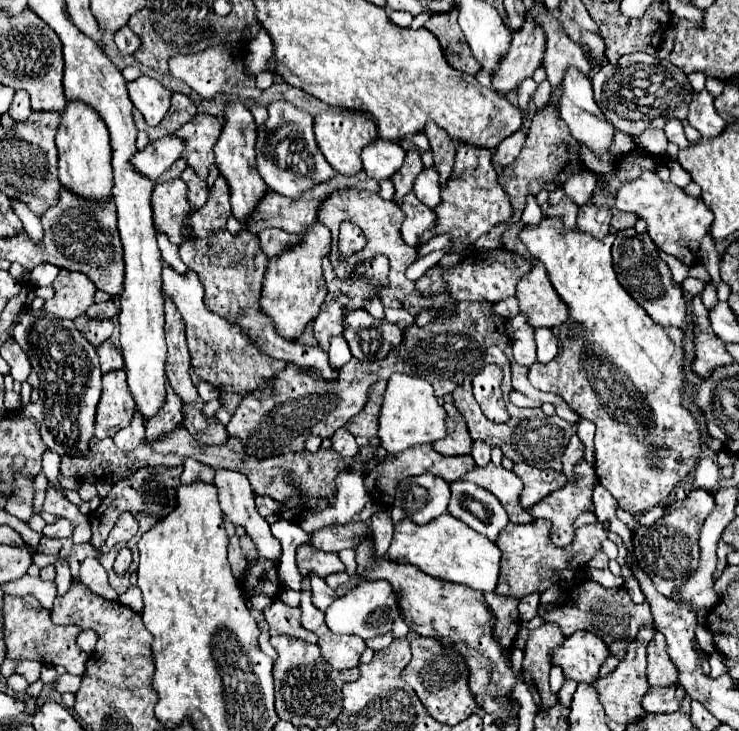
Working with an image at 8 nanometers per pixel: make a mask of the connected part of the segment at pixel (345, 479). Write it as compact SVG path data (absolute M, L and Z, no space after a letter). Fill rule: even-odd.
M343 472L335 480L337 494L333 498L331 508L325 508L321 512L311 510L301 516L299 526L305 532L321 530L323 526L337 526L337 524L349 524L355 522L365 504L371 500L371 494L363 486L363 478L355 472Z

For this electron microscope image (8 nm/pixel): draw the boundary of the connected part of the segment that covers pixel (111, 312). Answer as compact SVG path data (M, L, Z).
M107 300L103 304L93 304L87 310L87 316L91 316L91 318L113 318L115 314L117 314L117 306L113 300Z

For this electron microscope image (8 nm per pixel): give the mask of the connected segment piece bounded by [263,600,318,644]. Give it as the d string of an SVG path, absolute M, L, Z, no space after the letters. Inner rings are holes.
M275 600L269 608L263 610L265 620L269 624L269 634L271 636L295 636L301 640L307 640L311 644L317 644L318 637L316 634L311 634L309 630L303 630L301 622L299 622L299 608L291 608L281 600Z

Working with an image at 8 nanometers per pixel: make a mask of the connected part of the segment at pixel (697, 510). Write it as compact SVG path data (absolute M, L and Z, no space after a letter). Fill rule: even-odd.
M697 488L683 502L669 506L665 516L653 526L637 526L635 530L635 554L639 564L647 574L651 574L655 588L677 604L683 602L675 598L675 590L679 590L679 586L683 586L683 582L687 582L687 578L693 574L695 566L699 566L699 526L703 526L711 510L715 510L713 494L709 490Z

